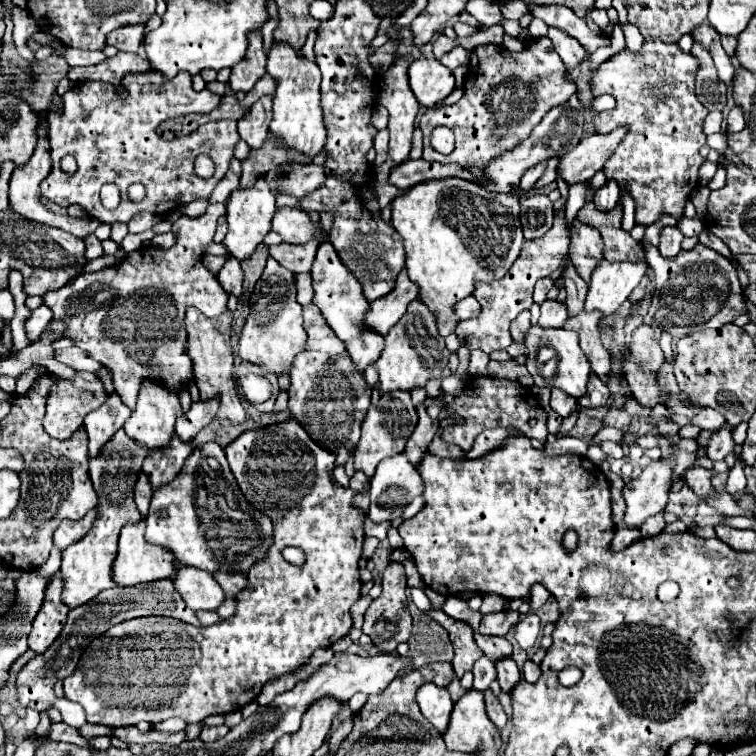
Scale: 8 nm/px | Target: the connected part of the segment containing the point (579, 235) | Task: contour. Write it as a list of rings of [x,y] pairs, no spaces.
[[[579,220],[573,224],[573,236],[571,236],[571,248],[569,248],[571,262],[579,276],[589,284],[589,278],[593,270],[597,268],[597,262],[603,260],[603,240],[601,234],[593,226],[585,226]]]

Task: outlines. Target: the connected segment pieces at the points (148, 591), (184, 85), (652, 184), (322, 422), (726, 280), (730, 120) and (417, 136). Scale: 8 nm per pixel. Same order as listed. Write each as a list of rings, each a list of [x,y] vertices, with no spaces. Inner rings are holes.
[[[159,580],[159,582],[149,582],[149,584],[141,584],[141,586],[129,586],[129,588],[109,588],[103,590],[99,594],[97,600],[79,606],[75,610],[69,612],[69,620],[61,632],[61,636],[57,638],[57,642],[51,646],[49,652],[35,656],[21,672],[17,678],[17,688],[19,688],[19,700],[25,708],[35,708],[37,712],[49,710],[49,708],[57,708],[61,712],[61,718],[65,724],[79,728],[83,726],[85,720],[85,712],[81,710],[79,704],[73,704],[69,700],[61,700],[55,696],[53,692],[53,684],[57,680],[63,680],[65,676],[71,676],[77,668],[77,662],[81,658],[81,652],[87,648],[87,644],[101,636],[105,630],[109,630],[113,624],[131,620],[131,618],[139,618],[139,616],[169,616],[169,618],[177,618],[183,622],[189,622],[193,626],[201,626],[195,612],[189,610],[189,606],[185,606],[183,598],[177,594],[175,586],[171,580]]]
[[[157,70],[127,74],[121,80],[121,86],[127,90],[127,98],[123,100],[119,98],[113,84],[77,82],[63,96],[63,112],[47,114],[53,170],[41,182],[41,196],[65,208],[79,204],[89,216],[105,224],[129,222],[141,210],[151,214],[167,214],[169,210],[179,210],[197,198],[209,198],[217,182],[229,170],[233,150],[239,142],[237,122],[213,120],[205,126],[199,126],[197,132],[175,140],[163,140],[155,128],[169,118],[191,112],[211,112],[219,106],[221,96],[209,92],[207,88],[195,92],[191,88],[191,76],[185,72],[171,80],[165,80],[165,76],[157,74]],[[203,152],[217,164],[215,176],[209,180],[203,180],[193,172],[193,160]],[[63,156],[73,156],[77,160],[79,170],[75,174],[61,170],[59,160]],[[107,182],[121,188],[121,204],[117,210],[105,210],[99,200],[99,190]],[[133,182],[141,182],[147,188],[147,194],[141,202],[133,202],[127,196],[127,188]]]
[[[645,40],[639,52],[623,48],[609,60],[605,60],[591,80],[593,96],[611,94],[617,100],[617,106],[609,112],[601,112],[593,118],[597,134],[609,134],[617,126],[625,126],[627,134],[617,146],[615,154],[605,162],[605,178],[615,180],[621,186],[621,194],[629,192],[635,200],[635,224],[649,226],[661,216],[669,214],[675,220],[683,218],[683,208],[691,192],[699,186],[697,172],[703,164],[699,148],[705,144],[703,122],[708,114],[707,108],[695,96],[695,74],[699,62],[689,52],[683,52],[677,44],[665,44],[661,40]]]
[[[315,304],[303,308],[303,320],[307,346],[303,354],[297,354],[291,368],[289,412],[321,448],[335,454],[335,466],[343,466],[359,442],[361,422],[371,404],[371,390],[355,370],[345,344],[333,334]]]
[[[645,244],[645,256],[647,264],[653,268],[657,278],[651,308],[643,318],[645,324],[659,326],[671,336],[683,338],[685,334],[691,334],[697,328],[707,328],[707,324],[723,326],[733,322],[739,314],[745,314],[743,298],[737,296],[741,284],[735,266],[709,246],[697,244],[693,250],[681,252],[677,254],[677,258],[669,260],[661,258],[655,246]],[[737,300],[741,300],[741,304]]]
[[[735,106],[729,116],[727,116],[727,132],[739,132],[745,128],[745,120],[743,120],[743,114],[741,114],[741,108]]]
[[[415,128],[412,137],[412,146],[409,154],[410,159],[421,158],[423,152],[423,132],[419,128]]]

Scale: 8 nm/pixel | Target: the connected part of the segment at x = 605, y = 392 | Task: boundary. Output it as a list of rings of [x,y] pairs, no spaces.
[[[591,374],[587,394],[579,400],[579,404],[581,404],[583,408],[599,408],[599,406],[605,406],[605,404],[607,404],[609,396],[611,396],[609,388],[607,388],[595,374]]]

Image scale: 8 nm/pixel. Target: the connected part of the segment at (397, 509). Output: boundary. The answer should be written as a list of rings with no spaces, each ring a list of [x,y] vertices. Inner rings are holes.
[[[405,454],[385,458],[371,478],[371,508],[367,516],[373,522],[393,520],[403,514],[415,496],[423,494],[423,488],[421,474]]]

